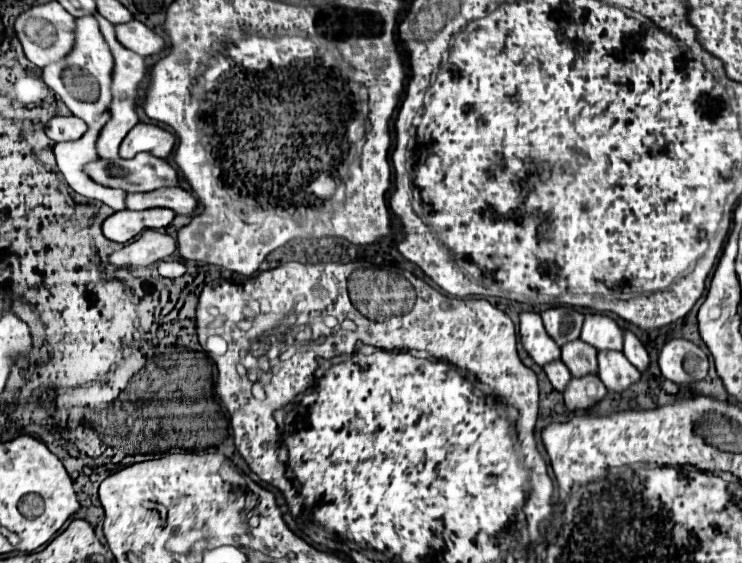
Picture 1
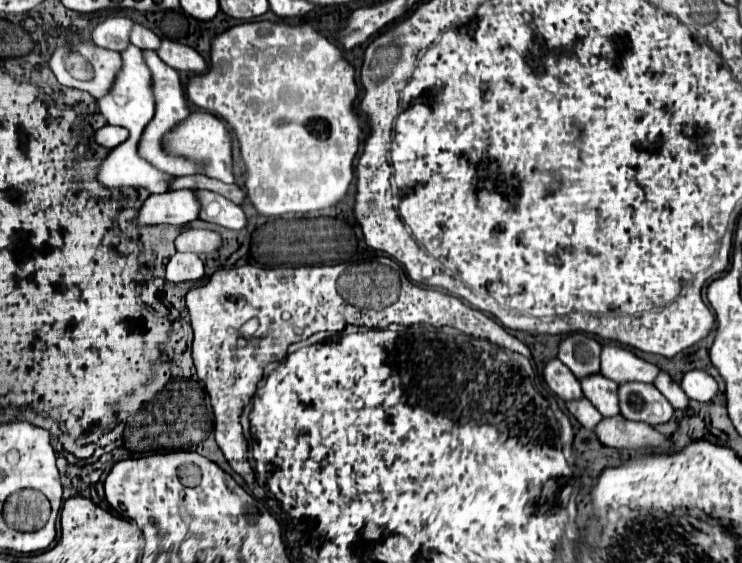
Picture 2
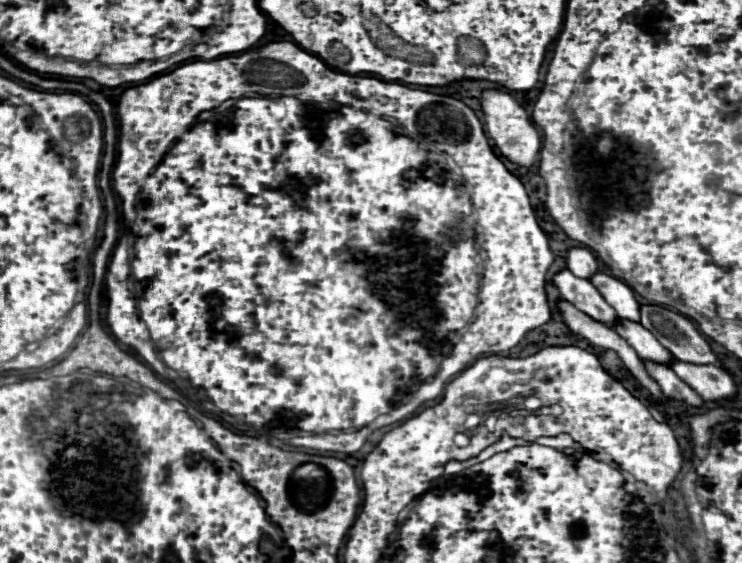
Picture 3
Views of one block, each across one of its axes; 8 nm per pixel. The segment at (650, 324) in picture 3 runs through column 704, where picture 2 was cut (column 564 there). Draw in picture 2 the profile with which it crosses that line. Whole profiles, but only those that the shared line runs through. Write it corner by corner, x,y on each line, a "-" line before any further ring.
570,334
560,342
558,358
582,380
584,376
600,374
600,350
602,346
586,334

